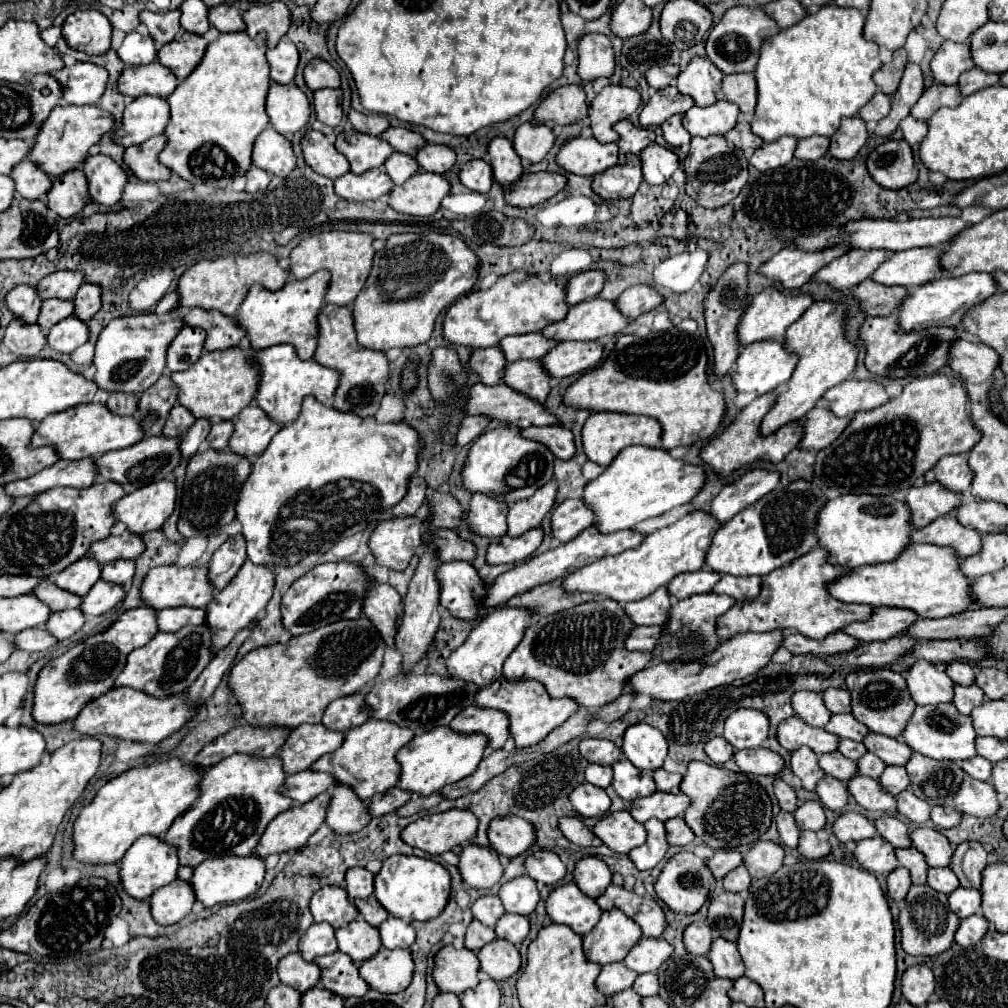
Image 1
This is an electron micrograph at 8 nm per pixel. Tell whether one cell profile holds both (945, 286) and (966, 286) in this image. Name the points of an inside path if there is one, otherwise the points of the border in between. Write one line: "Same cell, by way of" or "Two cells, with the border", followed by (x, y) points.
Same cell, by way of (955, 287)

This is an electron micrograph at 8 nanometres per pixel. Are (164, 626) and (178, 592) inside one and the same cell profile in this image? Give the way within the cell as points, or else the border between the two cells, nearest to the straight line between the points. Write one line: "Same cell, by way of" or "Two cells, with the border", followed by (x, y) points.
Two cells, with the border (156, 611), (161, 611), (169, 608), (177, 609), (182, 607), (206, 609)

